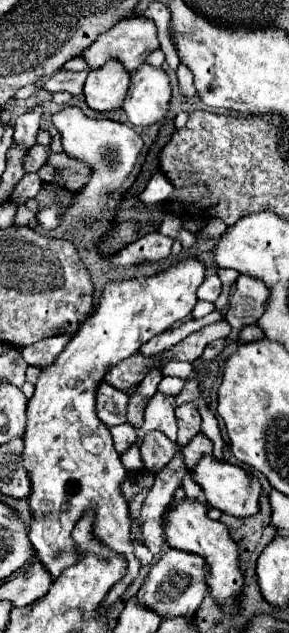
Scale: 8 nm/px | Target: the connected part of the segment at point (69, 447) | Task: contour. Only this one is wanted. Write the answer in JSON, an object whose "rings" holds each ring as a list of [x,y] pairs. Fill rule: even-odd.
{"rings":[[[194,256],[180,260],[176,264],[170,264],[166,270],[146,276],[146,278],[128,278],[128,280],[112,280],[104,284],[104,290],[100,294],[100,302],[94,310],[94,314],[82,324],[82,328],[76,332],[76,336],[66,344],[64,352],[54,360],[52,366],[44,366],[42,374],[36,382],[36,392],[28,400],[28,424],[24,432],[24,468],[30,474],[32,480],[32,494],[30,494],[30,508],[34,510],[34,522],[30,524],[30,542],[36,550],[38,560],[46,566],[46,570],[52,574],[52,578],[58,578],[60,572],[78,560],[74,542],[70,538],[70,532],[78,518],[88,510],[96,508],[96,522],[94,532],[96,536],[114,552],[126,556],[128,560],[128,574],[122,582],[118,582],[102,606],[108,610],[126,590],[126,586],[138,576],[140,562],[132,552],[130,544],[130,518],[128,518],[128,504],[120,492],[120,484],[126,476],[126,468],[120,462],[120,456],[116,454],[112,446],[112,436],[106,428],[106,424],[96,416],[96,404],[94,394],[100,380],[104,380],[106,368],[112,364],[124,360],[126,356],[140,350],[142,344],[146,344],[150,338],[166,332],[172,328],[178,320],[186,318],[192,308],[196,306],[196,290],[206,278],[206,264]]]}

